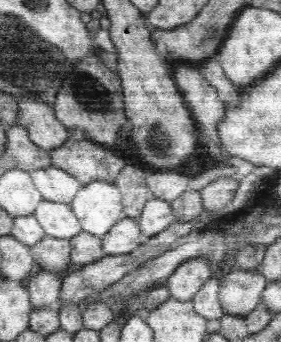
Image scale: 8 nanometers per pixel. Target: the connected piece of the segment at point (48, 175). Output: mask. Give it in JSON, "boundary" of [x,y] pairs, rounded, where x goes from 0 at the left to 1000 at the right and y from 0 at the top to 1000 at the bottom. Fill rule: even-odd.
{"boundary":[[[178,488],[107,503],[117,538],[153,573],[178,591],[217,591],[249,599],[270,561],[292,547],[260,512],[231,494]]]}

